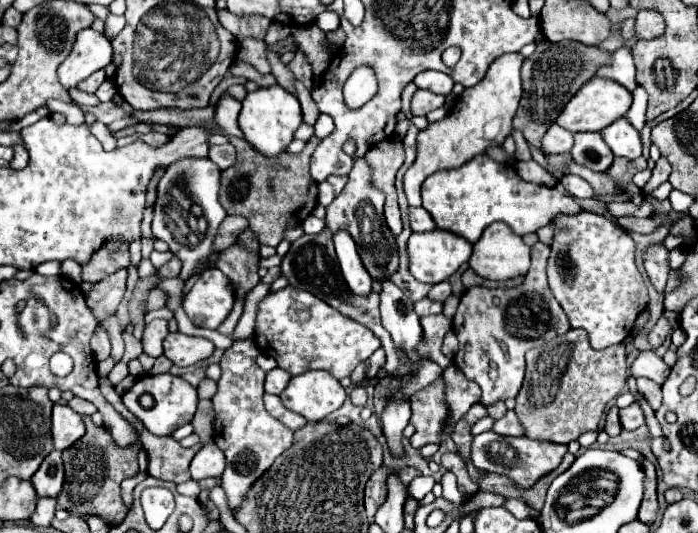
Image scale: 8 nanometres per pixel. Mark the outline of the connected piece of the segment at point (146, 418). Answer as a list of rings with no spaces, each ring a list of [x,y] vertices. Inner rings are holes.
[[[171,373],[145,375],[145,377],[139,377],[137,383],[123,395],[123,403],[135,417],[139,417],[143,421],[143,425],[153,435],[171,435],[177,427],[181,427],[185,423],[191,423],[191,419],[195,415],[195,409],[197,409],[197,389],[191,383],[187,383],[183,377],[175,377]],[[143,393],[153,395],[153,399],[155,399],[153,409],[143,409],[139,405],[139,397]]]

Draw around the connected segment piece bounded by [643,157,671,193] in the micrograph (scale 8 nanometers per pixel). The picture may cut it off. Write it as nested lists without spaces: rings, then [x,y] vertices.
[[[661,157],[661,159],[657,161],[655,169],[653,169],[651,179],[649,179],[647,185],[643,187],[643,191],[645,191],[645,193],[651,193],[653,189],[657,189],[661,183],[665,183],[665,181],[669,179],[669,173],[671,173],[671,165],[669,165],[669,161],[667,161],[665,157]]]

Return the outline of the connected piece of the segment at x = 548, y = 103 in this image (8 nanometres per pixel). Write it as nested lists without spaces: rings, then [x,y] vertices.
[[[541,43],[537,45],[535,53],[523,61],[521,77],[523,77],[523,99],[519,105],[519,111],[515,115],[513,127],[519,129],[527,143],[541,149],[541,137],[549,129],[549,125],[555,123],[567,101],[575,95],[575,91],[587,83],[597,71],[597,67],[607,65],[611,59],[609,53],[605,53],[599,47],[587,47],[581,43]]]

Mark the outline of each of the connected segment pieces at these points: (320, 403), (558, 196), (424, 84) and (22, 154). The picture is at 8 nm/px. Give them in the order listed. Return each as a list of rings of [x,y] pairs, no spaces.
[[[307,371],[291,379],[281,401],[307,421],[321,421],[343,405],[345,389],[325,371]]]
[[[479,155],[471,163],[465,163],[459,169],[437,171],[429,179],[425,179],[421,193],[423,193],[423,207],[431,213],[437,227],[445,229],[445,231],[451,231],[451,233],[457,233],[457,235],[465,237],[469,243],[475,243],[481,237],[481,233],[485,231],[485,227],[489,227],[495,221],[507,223],[517,235],[527,235],[527,233],[535,233],[537,229],[553,223],[557,219],[557,215],[577,215],[577,213],[581,213],[581,207],[579,207],[577,199],[571,197],[561,185],[549,189],[549,187],[543,187],[543,185],[527,183],[517,175],[513,165],[499,163],[499,161],[495,161],[487,155]]]
[[[423,71],[421,75],[417,75],[417,79],[413,83],[419,89],[429,89],[429,91],[435,91],[439,95],[449,95],[453,85],[455,85],[449,75],[439,73],[439,71]]]
[[[19,137],[19,141],[13,145],[13,149],[15,149],[15,163],[13,163],[13,169],[23,169],[23,167],[27,165],[29,153],[27,153],[27,149],[25,149],[21,137]]]

